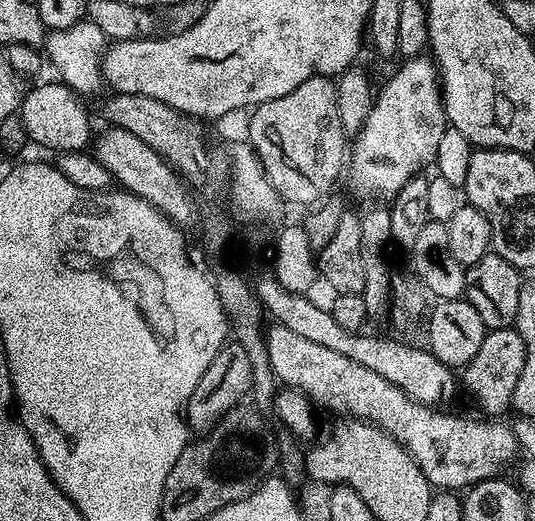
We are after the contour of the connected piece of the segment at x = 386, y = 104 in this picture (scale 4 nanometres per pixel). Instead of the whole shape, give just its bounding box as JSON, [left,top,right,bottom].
[347,57,447,201]

